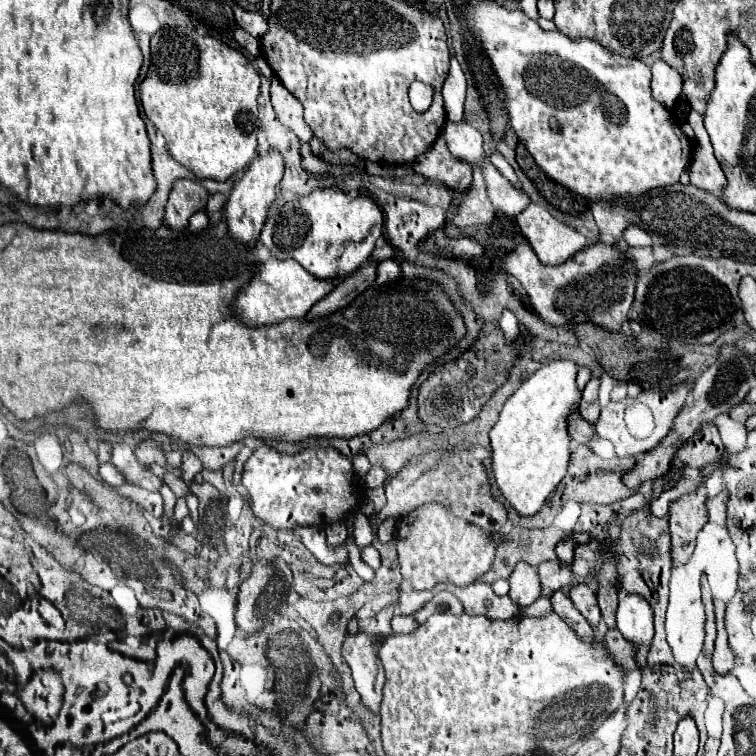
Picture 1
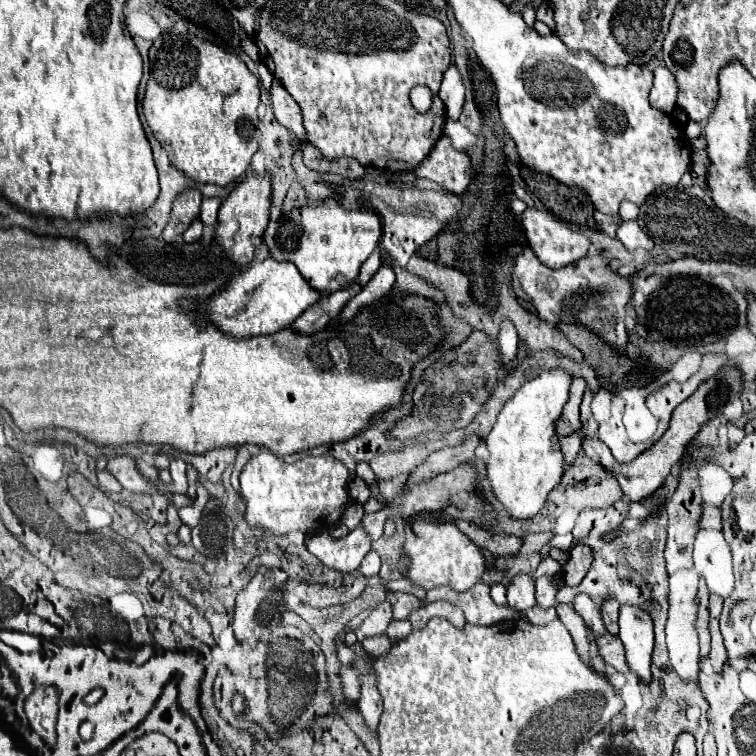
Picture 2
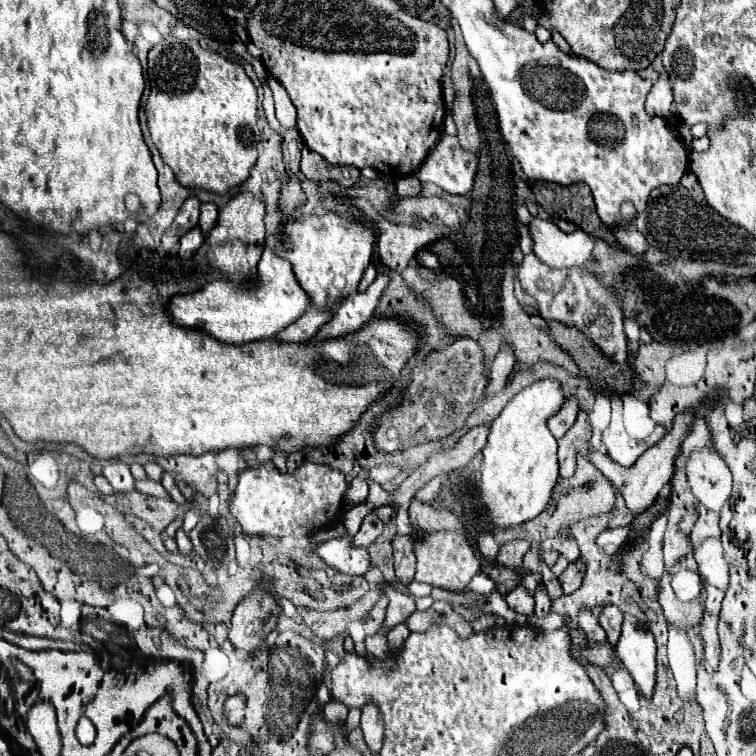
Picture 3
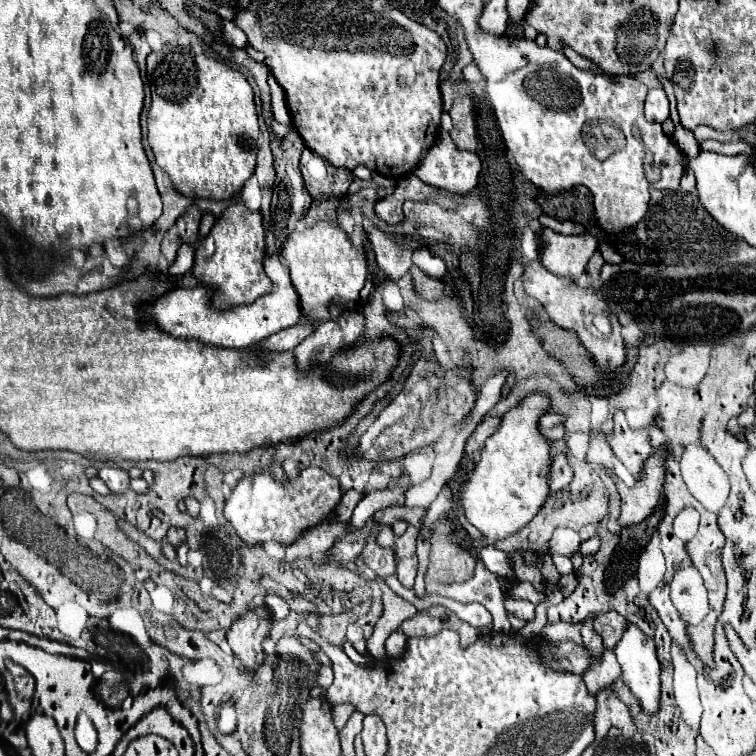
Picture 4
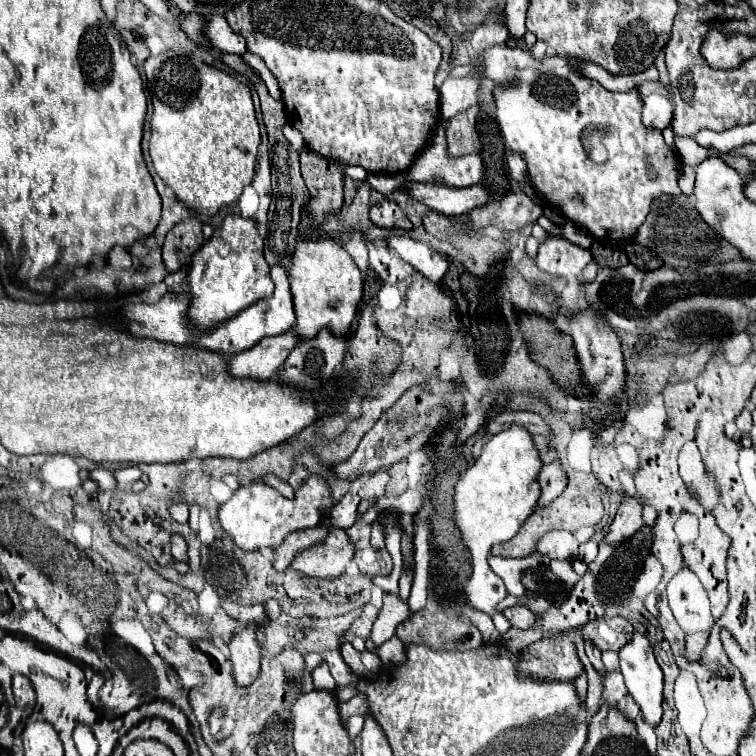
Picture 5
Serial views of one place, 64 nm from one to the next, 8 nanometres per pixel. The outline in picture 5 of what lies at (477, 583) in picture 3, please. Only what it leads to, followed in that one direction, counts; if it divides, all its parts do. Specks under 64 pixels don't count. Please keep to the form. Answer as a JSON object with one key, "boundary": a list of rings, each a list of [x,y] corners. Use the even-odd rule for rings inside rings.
{"boundary":[[[512,424],[510,428],[494,434],[482,448],[478,460],[468,466],[468,470],[460,476],[454,494],[456,508],[456,524],[462,532],[462,540],[472,554],[472,576],[468,584],[462,586],[462,596],[473,608],[478,608],[492,616],[494,626],[500,634],[506,634],[510,624],[502,612],[498,612],[498,602],[502,602],[508,592],[500,576],[496,576],[486,562],[490,548],[494,544],[506,542],[526,518],[534,512],[540,498],[538,474],[542,470],[542,458],[538,448],[534,446],[532,434],[522,424]],[[534,486],[534,488],[532,488]]]}

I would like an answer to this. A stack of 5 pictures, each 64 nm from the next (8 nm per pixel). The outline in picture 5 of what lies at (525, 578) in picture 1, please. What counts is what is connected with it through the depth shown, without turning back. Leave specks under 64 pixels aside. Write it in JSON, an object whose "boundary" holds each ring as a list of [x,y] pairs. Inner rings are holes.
{"boundary":[[[516,604],[516,606],[510,606],[504,610],[504,616],[510,620],[512,626],[516,628],[530,628],[534,626],[534,612],[528,610],[528,606],[522,606],[522,604]]]}

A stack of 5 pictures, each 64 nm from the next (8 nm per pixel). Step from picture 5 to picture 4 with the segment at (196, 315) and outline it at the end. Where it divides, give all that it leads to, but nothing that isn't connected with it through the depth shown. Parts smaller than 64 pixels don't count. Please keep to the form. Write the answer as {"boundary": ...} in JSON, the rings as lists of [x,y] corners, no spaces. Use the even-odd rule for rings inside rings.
{"boundary":[[[242,202],[230,204],[216,220],[210,234],[198,240],[194,276],[216,290],[216,308],[232,308],[236,304],[250,304],[256,296],[264,296],[270,280],[264,276],[264,220],[262,212],[248,210]]]}

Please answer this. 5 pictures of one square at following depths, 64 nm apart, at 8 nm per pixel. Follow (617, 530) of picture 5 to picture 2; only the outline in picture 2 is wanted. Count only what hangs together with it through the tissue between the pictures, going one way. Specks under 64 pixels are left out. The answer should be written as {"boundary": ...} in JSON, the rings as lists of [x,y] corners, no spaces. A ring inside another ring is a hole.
{"boundary":[[[726,364],[716,376],[704,380],[704,382],[696,388],[696,392],[674,410],[672,420],[670,420],[670,428],[664,432],[664,436],[662,436],[656,444],[652,444],[648,450],[644,450],[636,460],[632,460],[632,462],[628,462],[628,464],[616,462],[614,456],[610,454],[608,446],[606,446],[604,442],[600,442],[598,438],[594,438],[594,436],[592,436],[592,438],[590,438],[590,436],[588,436],[588,438],[582,438],[582,444],[584,444],[582,450],[584,450],[592,460],[600,462],[602,466],[606,466],[606,468],[616,476],[622,492],[628,496],[628,500],[640,502],[642,498],[650,496],[654,490],[658,490],[658,488],[662,486],[662,482],[664,482],[664,480],[668,478],[668,474],[670,474],[670,468],[684,456],[690,440],[698,434],[700,426],[702,426],[704,422],[708,422],[710,418],[714,418],[718,412],[722,412],[722,408],[724,408],[730,400],[738,398],[742,392],[744,392],[742,372],[740,372],[734,364]]]}

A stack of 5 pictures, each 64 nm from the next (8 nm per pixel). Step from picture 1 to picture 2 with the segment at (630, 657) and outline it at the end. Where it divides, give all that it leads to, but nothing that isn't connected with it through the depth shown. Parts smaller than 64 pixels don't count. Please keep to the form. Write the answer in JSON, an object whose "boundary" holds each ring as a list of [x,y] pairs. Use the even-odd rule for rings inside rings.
{"boundary":[[[606,632],[598,640],[598,650],[600,650],[600,656],[604,658],[608,667],[612,667],[617,672],[622,672],[622,674],[630,672],[630,668],[626,665],[626,656],[624,656],[624,644],[618,636]]]}

